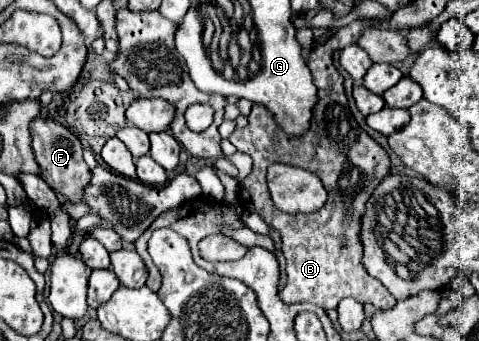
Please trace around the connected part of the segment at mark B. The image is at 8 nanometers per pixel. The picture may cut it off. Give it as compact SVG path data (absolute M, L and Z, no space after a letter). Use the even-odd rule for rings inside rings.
M352 25L338 29L326 43L318 45L306 55L320 99L314 109L310 133L306 133L306 137L288 139L274 127L274 121L270 121L270 115L266 109L262 109L262 105L252 105L248 125L244 129L236 129L228 139L238 151L248 153L254 159L252 173L238 181L238 203L244 211L256 211L282 237L288 281L280 291L280 299L284 303L314 303L322 309L336 309L340 299L352 297L362 305L370 303L374 309L388 311L396 305L396 299L386 293L386 287L378 279L370 277L362 265L364 245L360 239L360 229L366 213L366 201L380 185L382 177L390 173L390 157L380 143L376 143L356 123L348 109L342 75L332 63L332 53L348 43L352 43ZM346 33L350 33L348 39ZM272 163L294 165L318 175L328 193L324 207L310 215L286 215L278 211L266 189L266 169Z

